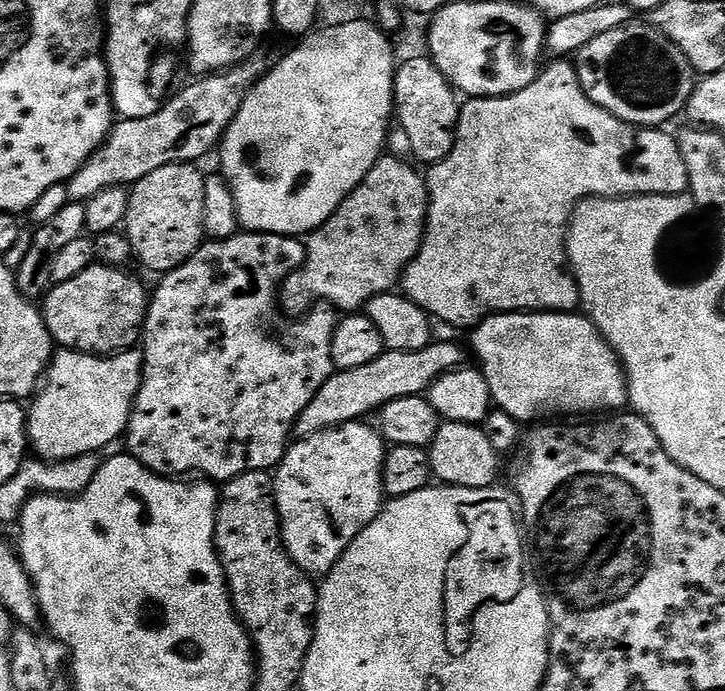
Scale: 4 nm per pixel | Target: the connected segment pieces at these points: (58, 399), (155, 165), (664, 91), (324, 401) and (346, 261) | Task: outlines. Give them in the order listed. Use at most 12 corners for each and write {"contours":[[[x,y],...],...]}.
{"contours":[[[57,351],[26,412],[43,461],[127,433],[144,353]],[[253,58],[113,123],[68,199],[200,162],[263,77]],[[629,22],[574,57],[582,90],[660,128],[698,83],[659,28]],[[454,341],[333,371],[296,419],[303,438],[424,396],[466,364]],[[391,154],[307,237],[278,289],[356,314],[424,242],[427,179]]]}

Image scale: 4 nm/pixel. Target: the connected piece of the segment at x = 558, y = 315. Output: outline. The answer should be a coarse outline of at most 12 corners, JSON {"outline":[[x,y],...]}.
{"outline":[[583,314],[471,329],[492,403],[517,422],[616,414],[624,365]]}

